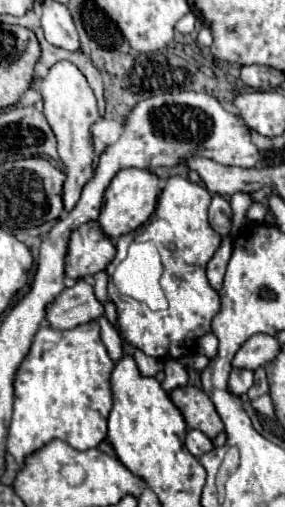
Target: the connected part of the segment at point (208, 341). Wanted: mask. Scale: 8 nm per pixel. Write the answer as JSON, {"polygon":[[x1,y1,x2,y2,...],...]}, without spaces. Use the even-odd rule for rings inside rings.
{"polygon":[[208,333,208,335,204,335,204,337,200,337,200,341,198,341,198,349,206,355,206,357,216,357,216,353,218,353,218,339,216,339,216,335,212,335,212,333]]}

